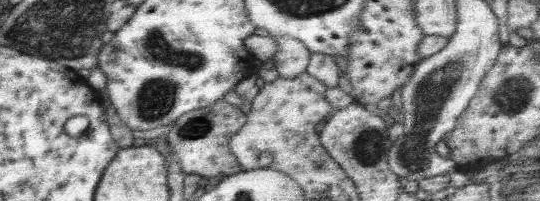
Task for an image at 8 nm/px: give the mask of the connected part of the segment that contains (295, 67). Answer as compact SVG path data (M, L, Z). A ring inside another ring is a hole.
M291 37L273 38L277 52L270 60L279 76L293 78L306 71L310 61L310 52L302 42Z

